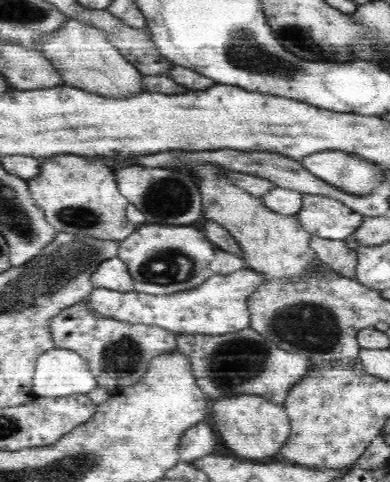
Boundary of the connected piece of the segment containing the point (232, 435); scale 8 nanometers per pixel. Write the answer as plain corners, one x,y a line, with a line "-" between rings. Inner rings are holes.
231,394
220,396
213,404
216,430
232,454
244,460
262,462
280,454
279,450
289,438
289,418
285,407
258,394

